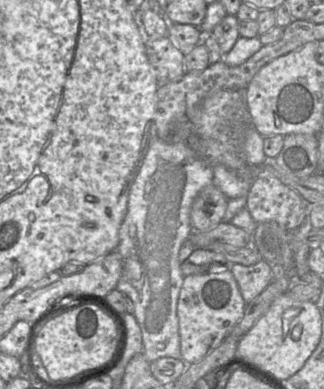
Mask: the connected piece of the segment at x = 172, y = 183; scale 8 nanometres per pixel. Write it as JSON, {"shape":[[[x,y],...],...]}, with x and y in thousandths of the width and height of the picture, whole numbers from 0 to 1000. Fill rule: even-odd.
{"shape":[[[485,355],[454,383],[435,429],[404,476],[386,558],[367,591],[358,640],[380,671],[358,743],[401,763],[441,877],[441,910],[457,928],[497,918],[562,923],[549,846],[546,779],[571,710],[559,697],[552,645],[596,596],[586,545],[614,494],[657,470],[657,432],[577,365],[515,368]]]}

